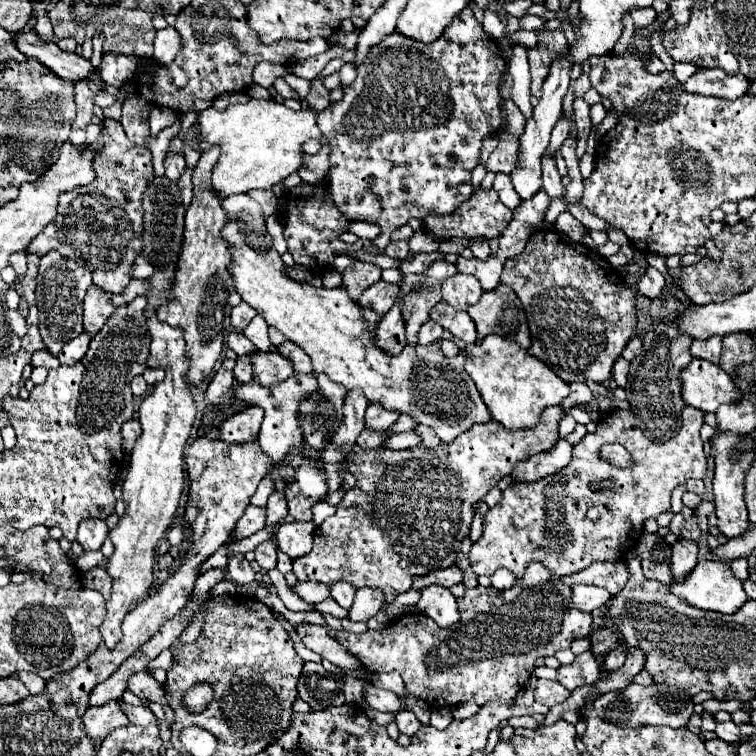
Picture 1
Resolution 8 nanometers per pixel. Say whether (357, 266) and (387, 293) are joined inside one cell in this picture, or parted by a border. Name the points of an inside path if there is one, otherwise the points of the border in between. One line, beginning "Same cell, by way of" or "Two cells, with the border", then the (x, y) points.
Two cells, with the border (356, 301), (361, 297), (361, 294), (367, 288), (369, 288), (369, 286), (376, 284), (380, 279), (382, 279)

